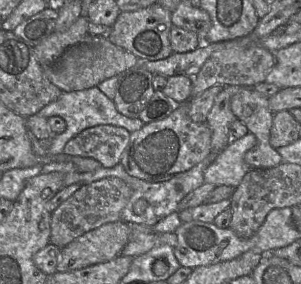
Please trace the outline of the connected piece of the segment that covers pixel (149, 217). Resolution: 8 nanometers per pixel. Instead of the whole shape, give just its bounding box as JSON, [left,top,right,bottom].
[64,153,218,226]

